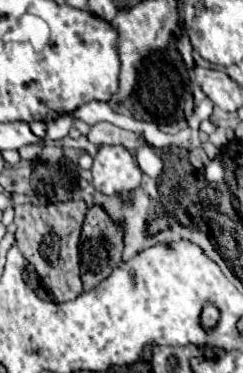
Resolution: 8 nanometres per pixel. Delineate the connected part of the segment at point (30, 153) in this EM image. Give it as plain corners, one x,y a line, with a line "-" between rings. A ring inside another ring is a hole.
23,146
21,150
19,150
19,154
21,154
21,158
23,160
29,160
29,162
39,162
39,158
41,158
41,146

